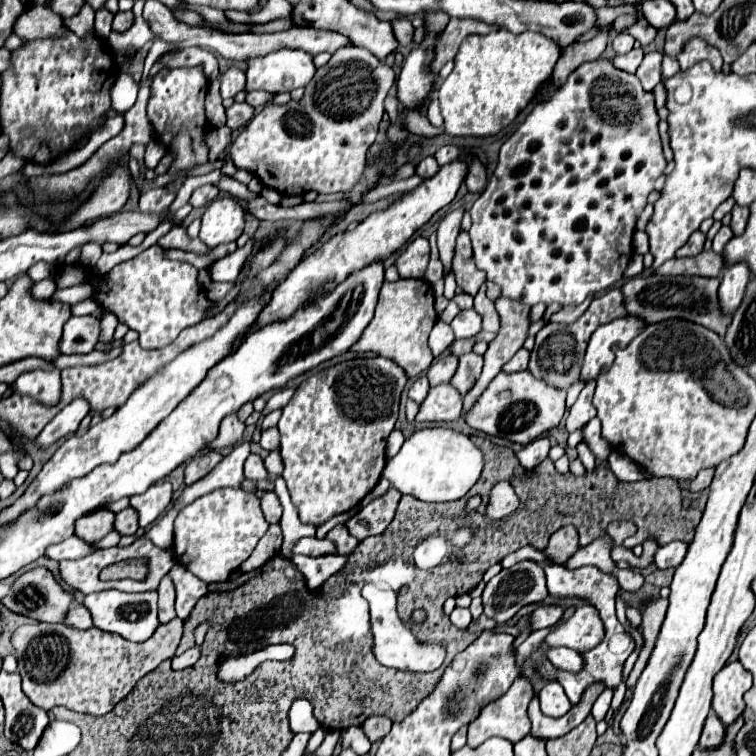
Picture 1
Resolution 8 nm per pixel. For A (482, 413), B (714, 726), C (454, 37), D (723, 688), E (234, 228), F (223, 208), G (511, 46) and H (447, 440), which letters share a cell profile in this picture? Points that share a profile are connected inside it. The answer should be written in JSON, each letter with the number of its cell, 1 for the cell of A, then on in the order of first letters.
{"A":1,"B":2,"C":3,"D":4,"E":5,"F":5,"G":6,"H":7}

